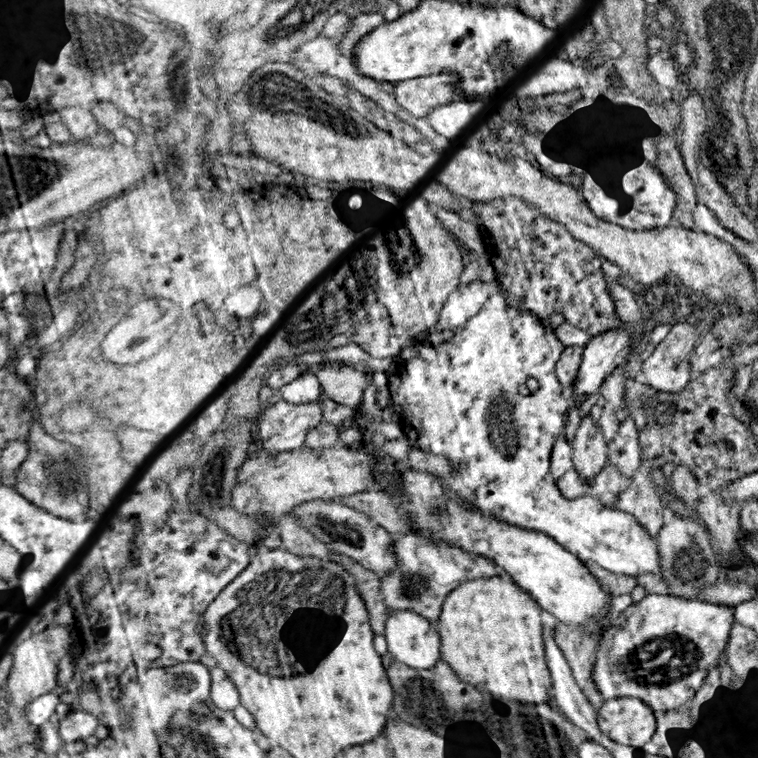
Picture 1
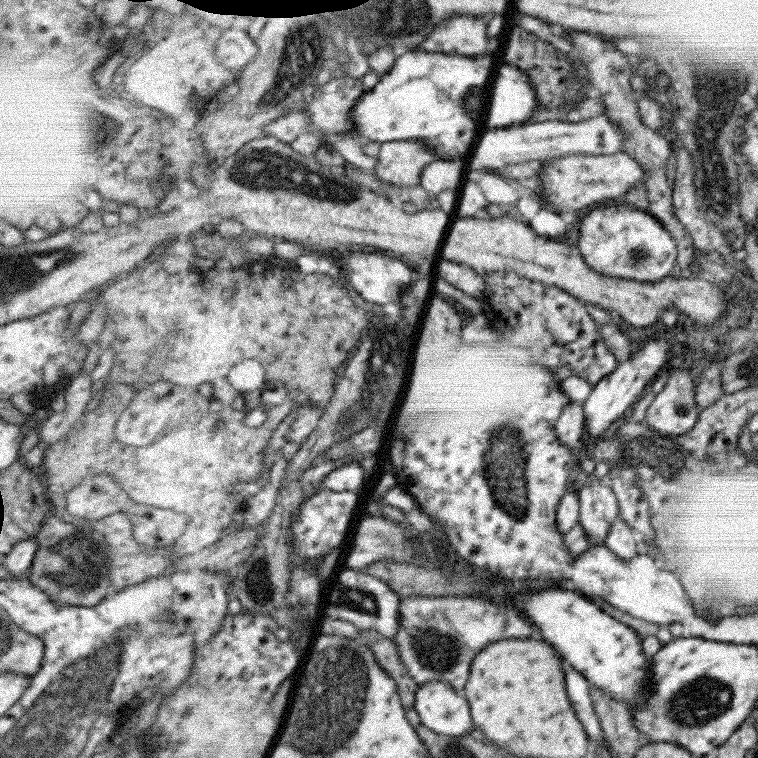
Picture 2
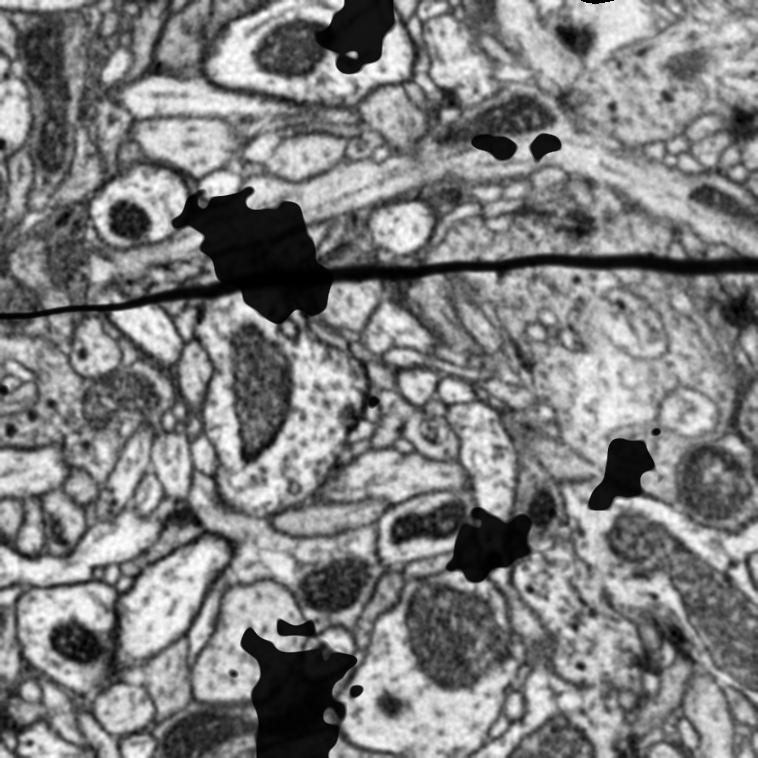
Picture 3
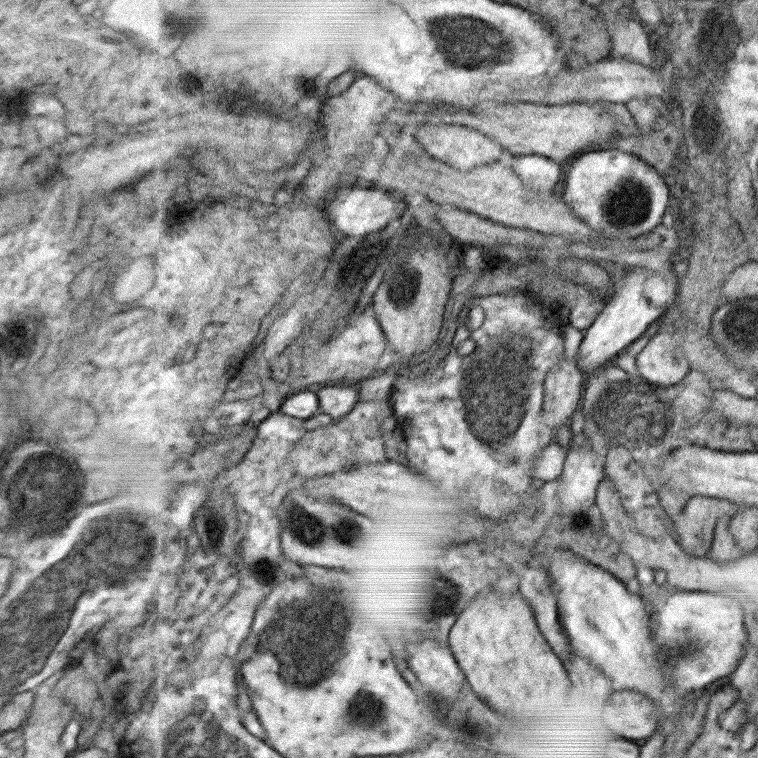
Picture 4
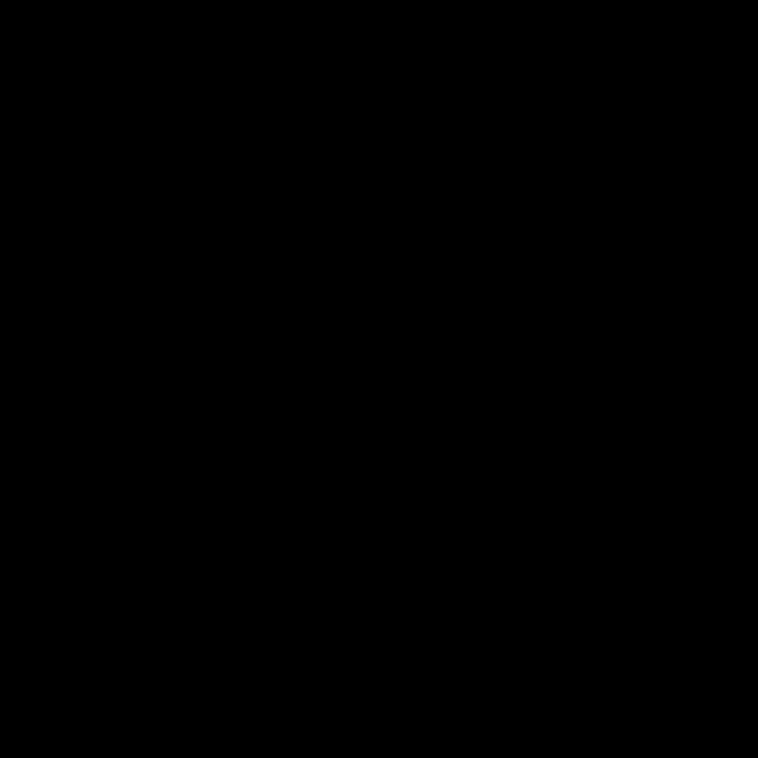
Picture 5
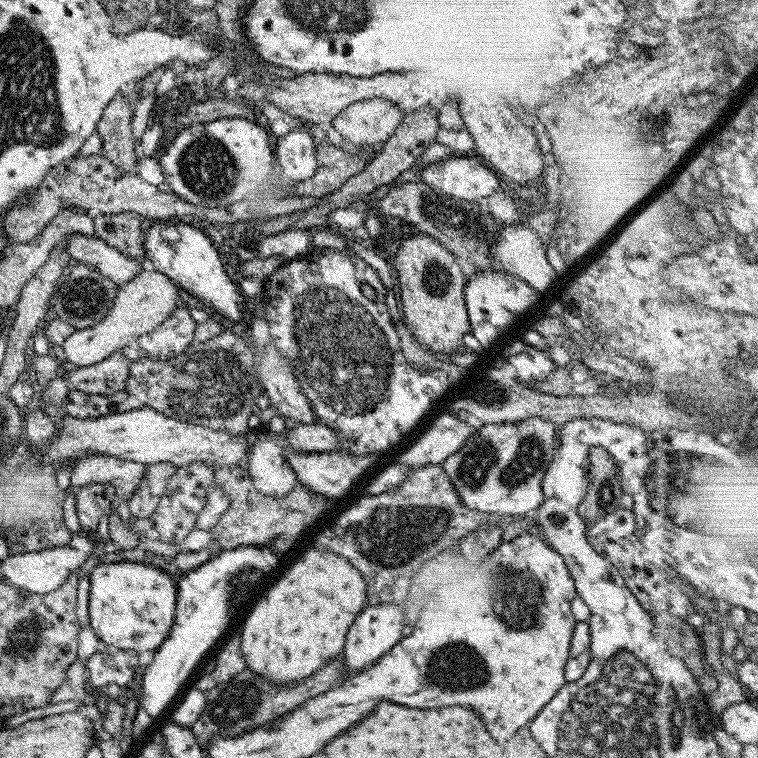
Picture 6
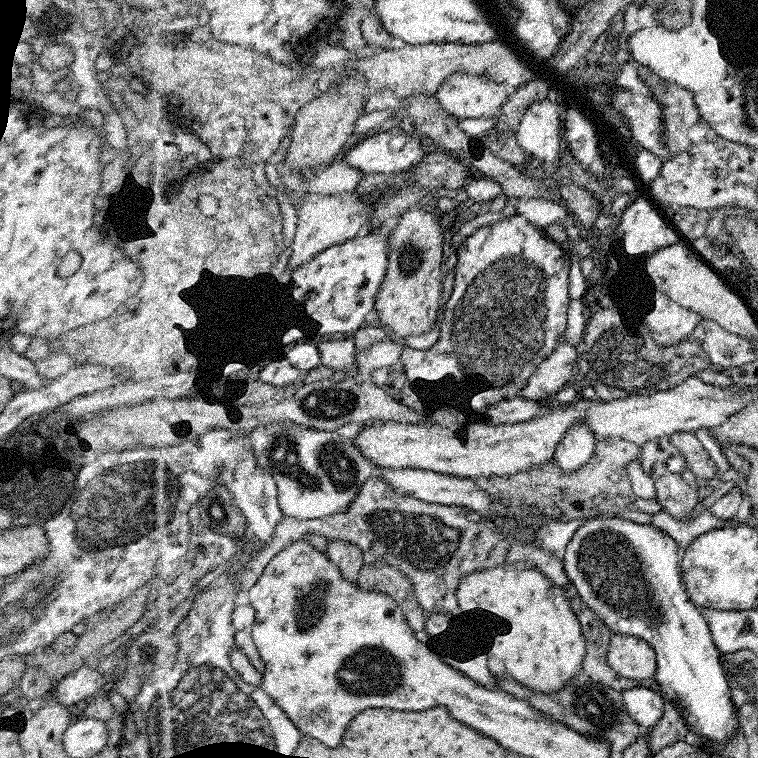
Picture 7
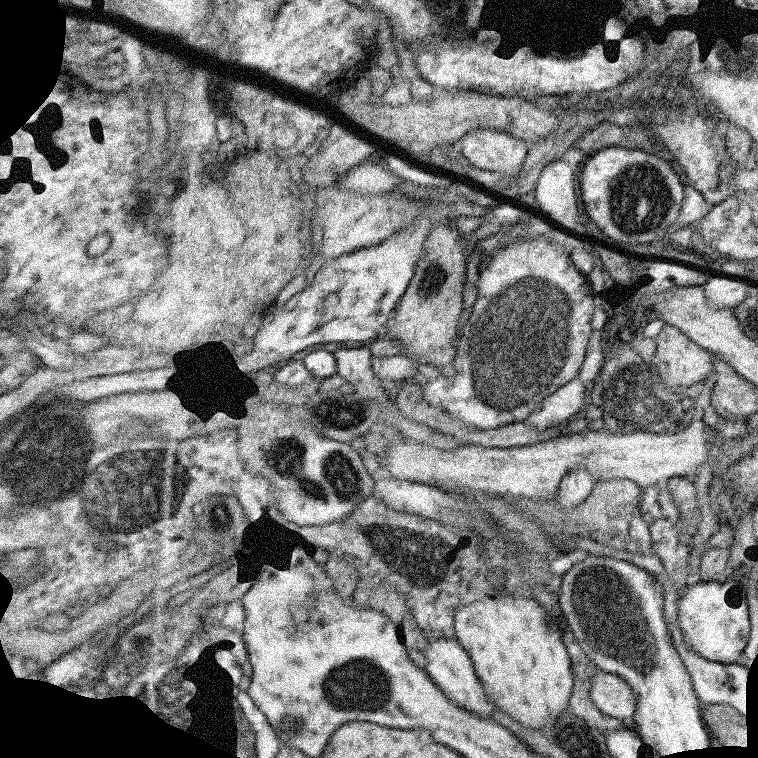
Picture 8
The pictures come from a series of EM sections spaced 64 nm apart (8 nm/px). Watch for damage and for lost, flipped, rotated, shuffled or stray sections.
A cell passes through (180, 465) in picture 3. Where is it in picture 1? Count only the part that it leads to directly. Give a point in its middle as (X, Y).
(589, 449)

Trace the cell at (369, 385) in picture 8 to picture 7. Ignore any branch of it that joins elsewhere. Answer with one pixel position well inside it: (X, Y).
(339, 355)

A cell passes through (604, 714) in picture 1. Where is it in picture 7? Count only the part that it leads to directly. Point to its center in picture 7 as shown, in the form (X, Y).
(630, 658)

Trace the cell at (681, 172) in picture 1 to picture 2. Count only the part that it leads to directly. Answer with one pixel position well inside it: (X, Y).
(608, 70)

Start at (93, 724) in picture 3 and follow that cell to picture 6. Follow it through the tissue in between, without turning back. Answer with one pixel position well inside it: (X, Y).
(181, 744)

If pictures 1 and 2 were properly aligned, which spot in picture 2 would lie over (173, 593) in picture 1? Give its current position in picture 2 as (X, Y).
(230, 691)

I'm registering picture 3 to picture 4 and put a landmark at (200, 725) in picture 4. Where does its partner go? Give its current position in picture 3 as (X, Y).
(557, 722)

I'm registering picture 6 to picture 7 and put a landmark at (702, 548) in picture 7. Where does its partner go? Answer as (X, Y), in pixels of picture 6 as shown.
(151, 584)

